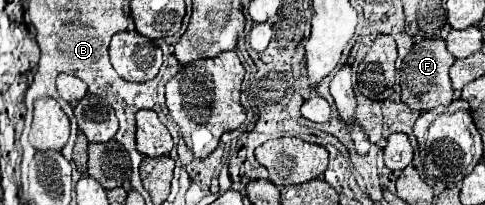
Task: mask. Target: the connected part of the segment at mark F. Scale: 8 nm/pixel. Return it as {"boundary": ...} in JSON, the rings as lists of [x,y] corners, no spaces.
{"boundary":[[[415,37],[415,43],[401,65],[401,101],[417,111],[429,111],[439,105],[449,105],[453,101],[449,67],[453,63],[455,57],[449,53],[441,37]]]}

